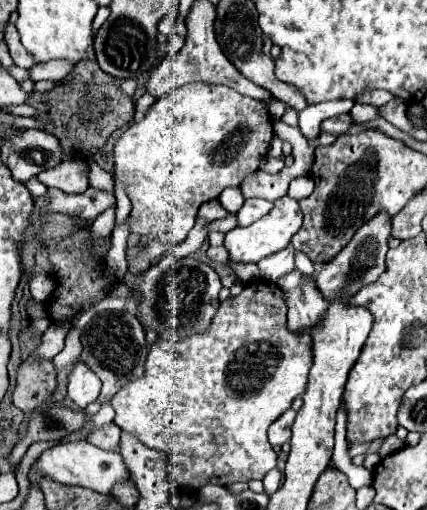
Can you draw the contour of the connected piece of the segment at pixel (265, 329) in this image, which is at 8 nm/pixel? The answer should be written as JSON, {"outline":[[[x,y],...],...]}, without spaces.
{"outline":[[[264,280],[258,282],[250,282],[244,286],[242,294],[236,298],[228,298],[220,304],[208,332],[198,334],[198,336],[190,336],[184,338],[180,342],[170,342],[170,340],[156,340],[156,344],[150,348],[148,358],[146,358],[146,374],[140,380],[130,382],[128,386],[124,386],[120,392],[116,392],[116,396],[112,398],[112,408],[116,412],[114,424],[120,426],[122,430],[134,434],[140,442],[144,442],[148,448],[152,450],[160,450],[168,456],[168,478],[172,488],[178,492],[190,492],[196,494],[200,486],[204,484],[218,484],[218,486],[230,486],[236,482],[250,482],[250,480],[262,480],[266,476],[266,472],[270,472],[272,468],[276,468],[276,452],[272,450],[268,438],[266,438],[266,430],[268,426],[282,416],[290,406],[292,400],[300,394],[304,394],[306,390],[306,380],[308,380],[308,372],[312,366],[312,340],[308,340],[306,334],[296,336],[286,328],[286,310],[288,306],[284,304],[284,296],[280,292],[278,286],[268,284]]]}

